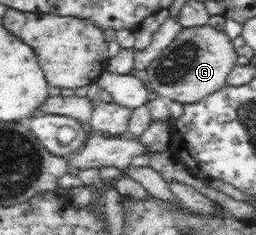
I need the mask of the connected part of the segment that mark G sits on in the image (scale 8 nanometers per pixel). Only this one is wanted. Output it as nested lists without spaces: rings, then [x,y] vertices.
[[[212,26],[183,28],[177,41],[162,51],[159,58],[147,66],[147,79],[153,93],[159,98],[182,104],[195,104],[205,100],[226,86],[228,73],[236,66],[238,55],[225,32]]]

